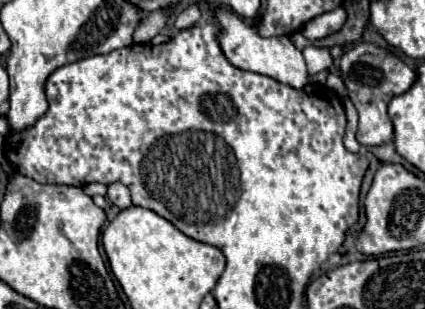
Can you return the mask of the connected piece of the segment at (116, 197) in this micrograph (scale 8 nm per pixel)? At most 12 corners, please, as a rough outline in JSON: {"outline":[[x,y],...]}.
{"outline":[[112,183],[108,197],[120,209],[132,205],[124,183]]}

